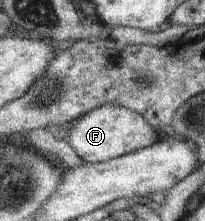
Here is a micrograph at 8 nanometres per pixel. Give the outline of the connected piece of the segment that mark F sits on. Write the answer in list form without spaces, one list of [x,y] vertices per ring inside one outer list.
[[[110,104],[90,111],[76,120],[74,127],[70,129],[68,142],[86,162],[98,163],[154,145],[161,139],[159,135],[160,133],[154,131],[152,125],[146,121],[145,116],[124,106]]]

